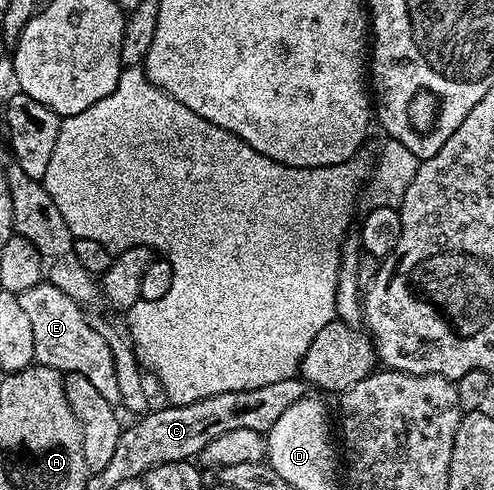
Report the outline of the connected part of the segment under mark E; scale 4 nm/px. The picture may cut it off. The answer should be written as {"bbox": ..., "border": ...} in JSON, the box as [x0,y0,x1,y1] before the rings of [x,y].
{"bbox":[18,280,120,404],"border":[[[41,280],[18,295],[23,311],[34,332],[35,361],[64,374],[81,374],[113,404],[120,402],[118,381],[114,370],[114,356],[102,337],[86,324],[84,310],[66,292],[58,292],[47,280]]]}

